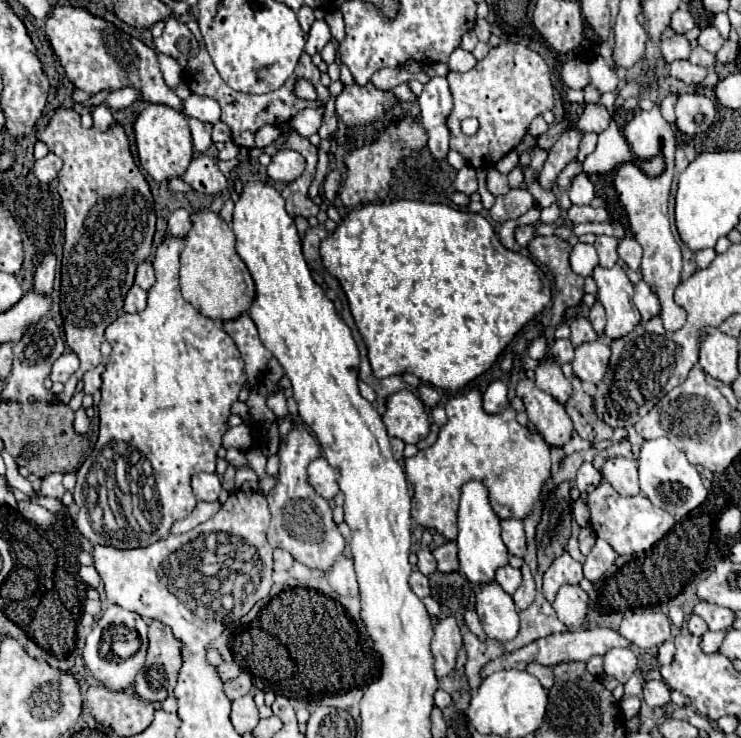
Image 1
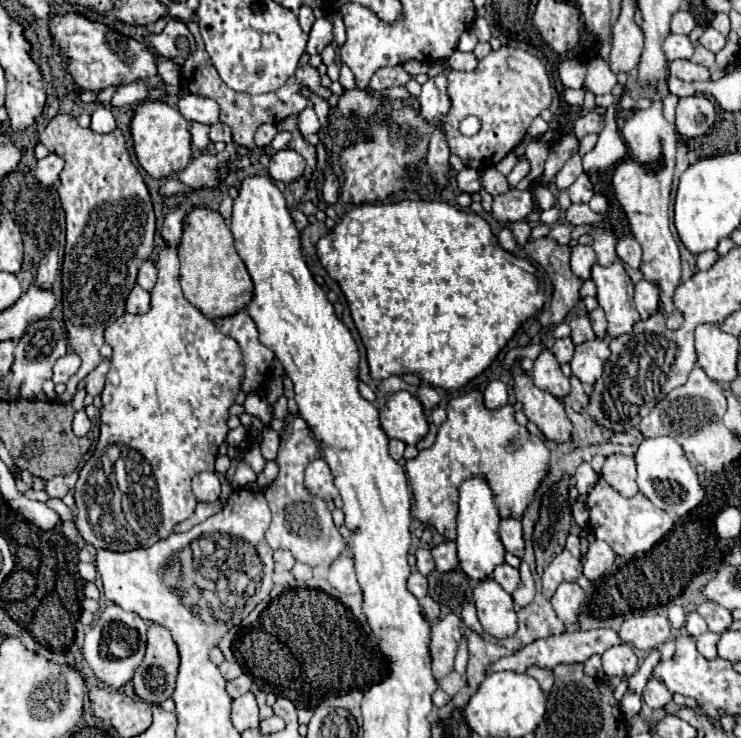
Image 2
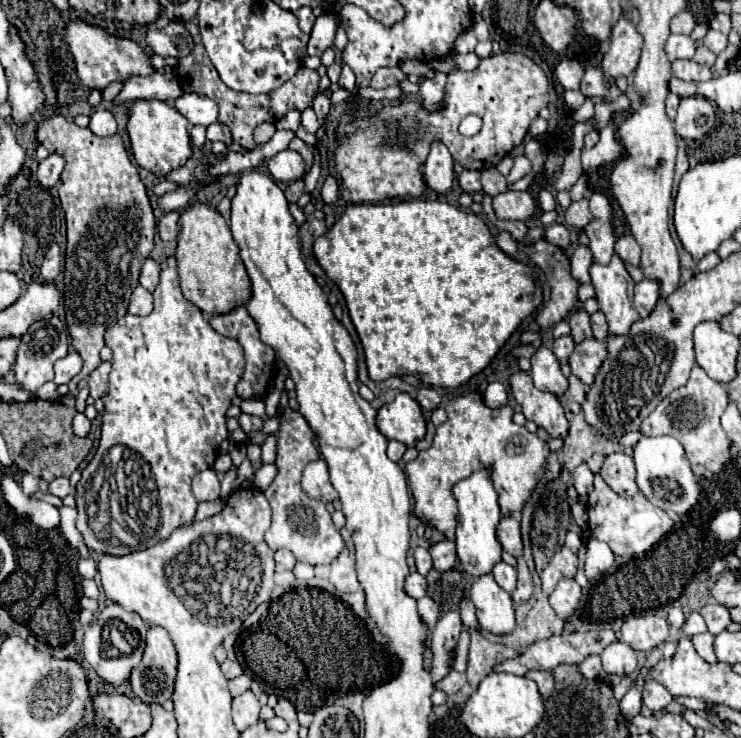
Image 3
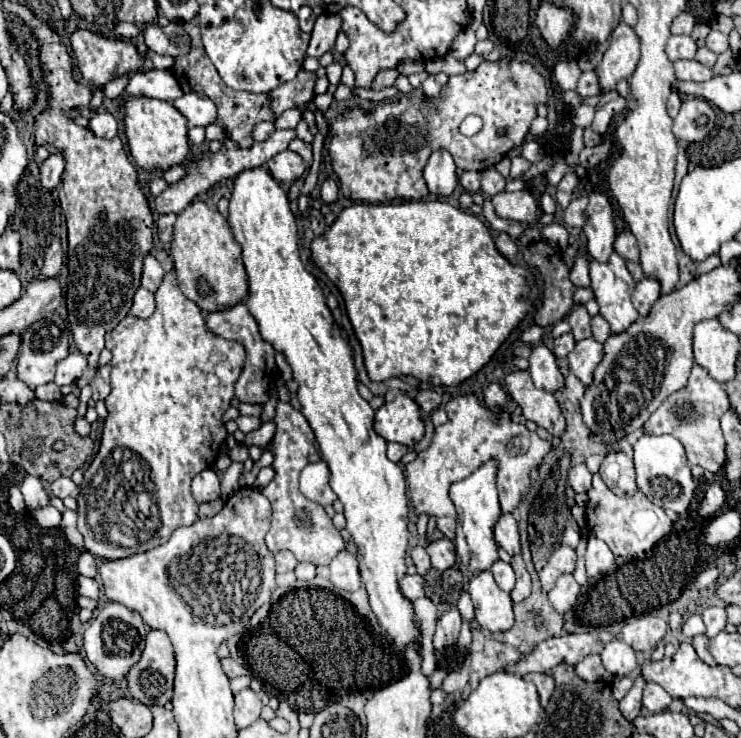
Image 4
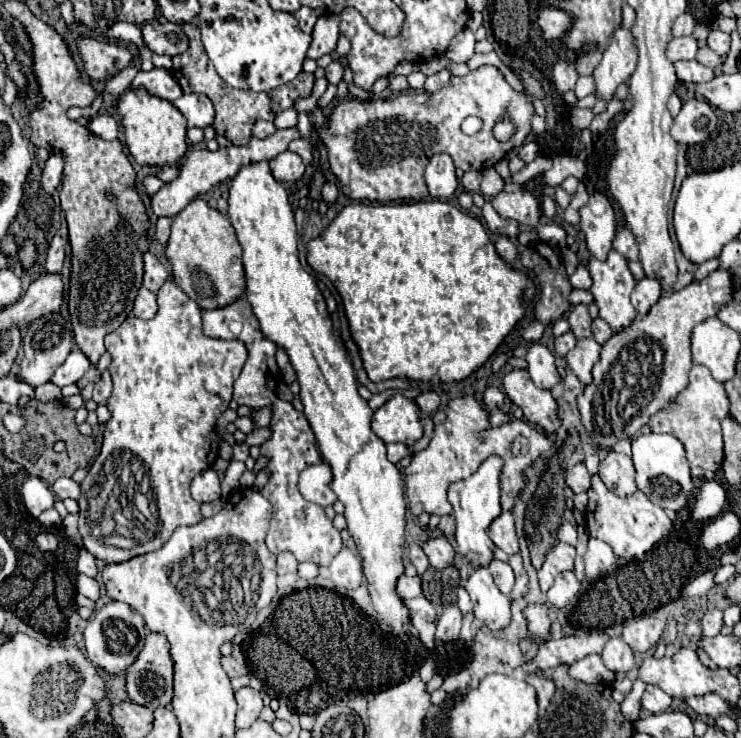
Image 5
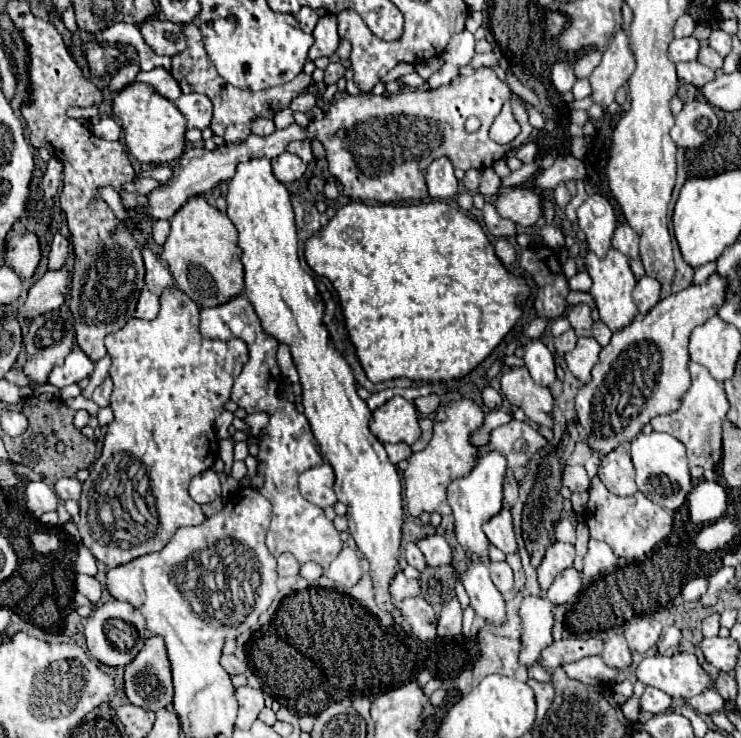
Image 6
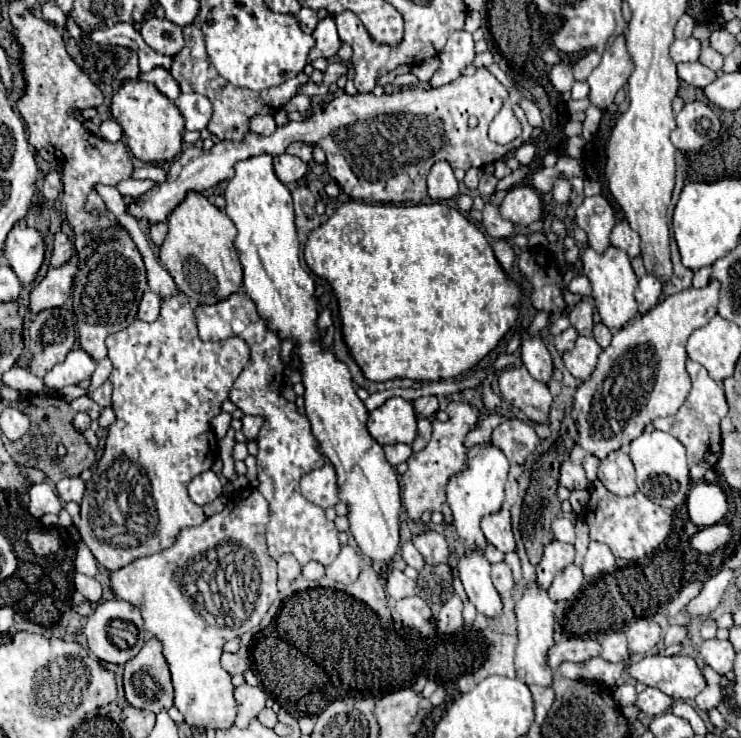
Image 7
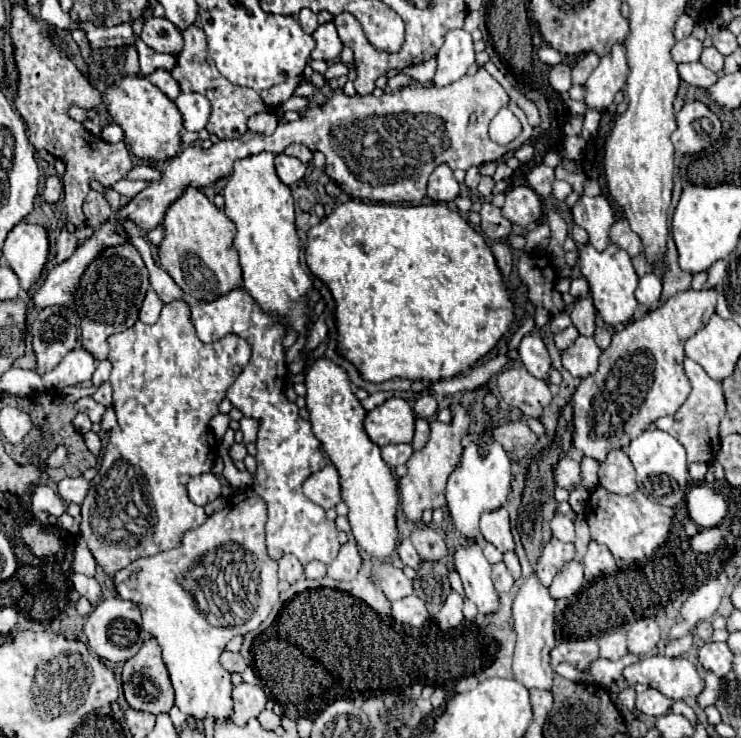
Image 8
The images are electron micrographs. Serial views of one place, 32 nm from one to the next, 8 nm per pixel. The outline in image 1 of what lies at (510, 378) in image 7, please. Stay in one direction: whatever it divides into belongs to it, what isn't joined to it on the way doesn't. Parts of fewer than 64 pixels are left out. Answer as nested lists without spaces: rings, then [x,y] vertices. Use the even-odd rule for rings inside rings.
[[[524,378],[518,388],[516,394],[524,400],[526,406],[526,414],[530,418],[530,422],[536,426],[538,434],[552,446],[562,450],[564,444],[570,442],[572,438],[572,420],[566,414],[564,406],[558,404],[552,396],[548,396],[546,392],[538,390],[536,384],[528,378]]]

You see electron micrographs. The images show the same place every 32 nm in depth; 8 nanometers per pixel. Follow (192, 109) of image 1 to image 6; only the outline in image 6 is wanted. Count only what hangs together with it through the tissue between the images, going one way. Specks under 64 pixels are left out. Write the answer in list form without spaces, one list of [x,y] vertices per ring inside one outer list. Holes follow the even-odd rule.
[[[182,94],[174,100],[178,110],[186,116],[188,128],[208,128],[212,120],[212,102],[204,94]]]

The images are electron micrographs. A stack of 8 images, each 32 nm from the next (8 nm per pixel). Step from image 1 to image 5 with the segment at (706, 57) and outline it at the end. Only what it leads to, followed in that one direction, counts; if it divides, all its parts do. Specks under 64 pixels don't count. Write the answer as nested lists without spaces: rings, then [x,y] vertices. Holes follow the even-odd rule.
[[[704,46],[704,48],[700,48],[700,50],[698,50],[696,60],[698,60],[700,64],[708,66],[708,68],[716,68],[716,66],[718,66],[718,62],[720,62],[720,56],[718,56],[716,52],[712,52],[708,46]]]

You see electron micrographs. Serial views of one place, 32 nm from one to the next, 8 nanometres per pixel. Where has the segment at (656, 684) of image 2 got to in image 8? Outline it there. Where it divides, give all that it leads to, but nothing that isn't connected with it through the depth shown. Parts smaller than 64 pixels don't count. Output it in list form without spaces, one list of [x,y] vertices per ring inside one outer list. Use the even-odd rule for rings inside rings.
[[[648,688],[644,692],[640,692],[636,696],[636,710],[638,712],[644,712],[646,716],[662,716],[670,710],[672,706],[672,700],[668,696],[664,696],[662,692],[656,692],[654,688]]]

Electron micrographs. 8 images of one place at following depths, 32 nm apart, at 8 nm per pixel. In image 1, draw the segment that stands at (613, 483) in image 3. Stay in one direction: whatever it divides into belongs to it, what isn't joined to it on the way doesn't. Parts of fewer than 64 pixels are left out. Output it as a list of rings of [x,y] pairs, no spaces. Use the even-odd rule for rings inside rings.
[[[612,458],[606,460],[602,468],[602,476],[606,482],[614,486],[620,496],[636,496],[640,494],[638,486],[638,464],[628,458]]]

